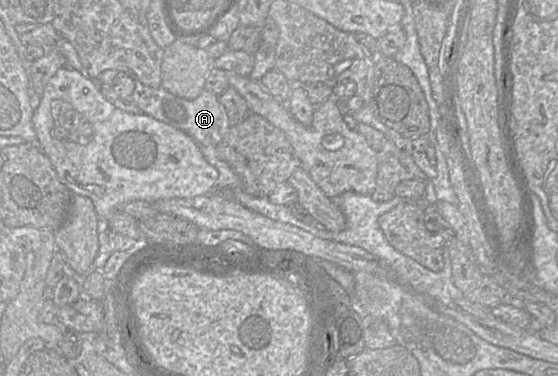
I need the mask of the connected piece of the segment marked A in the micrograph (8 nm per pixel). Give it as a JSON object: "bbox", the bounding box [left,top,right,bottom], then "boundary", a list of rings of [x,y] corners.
{"bbox":[94,69,231,146],"boundary":[[[116,69],[105,70],[94,80],[99,87],[102,85],[110,85],[113,87],[114,79],[117,76],[124,75],[129,76],[134,81],[132,97],[144,114],[184,131],[198,145],[216,146],[229,131],[231,124],[225,107],[220,103],[217,95],[205,89],[203,89],[196,99],[187,100],[171,94],[162,86],[152,88],[142,84],[132,71],[119,71]]]}

